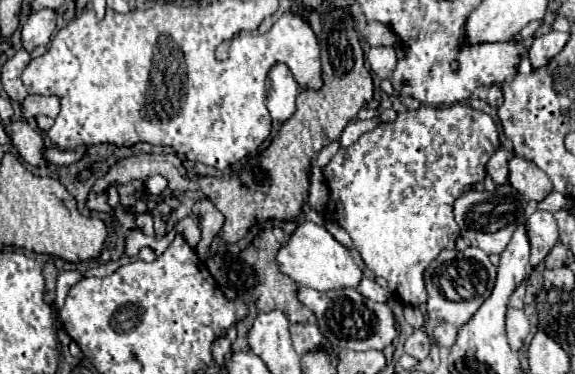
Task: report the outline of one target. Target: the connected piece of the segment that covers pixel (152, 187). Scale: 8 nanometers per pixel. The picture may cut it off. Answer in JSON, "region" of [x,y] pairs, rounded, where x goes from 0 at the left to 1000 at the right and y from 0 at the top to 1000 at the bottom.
{"region":[[[266,468],[266,473],[256,479],[256,516],[273,527],[290,505],[290,495],[294,495],[294,484],[283,468]]]}

